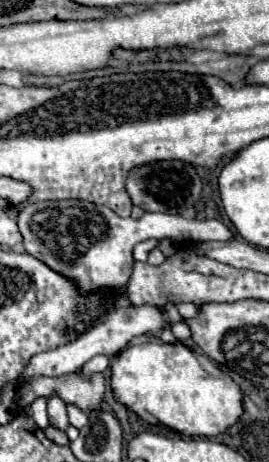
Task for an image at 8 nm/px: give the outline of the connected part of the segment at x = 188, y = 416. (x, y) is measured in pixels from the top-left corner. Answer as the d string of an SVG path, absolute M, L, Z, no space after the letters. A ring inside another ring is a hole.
M140 335L132 339L110 363L112 377L110 377L110 387L114 393L114 399L134 411L142 421L150 425L166 425L182 435L188 437L216 437L224 433L232 423L238 421L242 415L242 391L240 387L224 375L212 359L206 355L190 351L182 343L162 343L160 337L156 335Z

